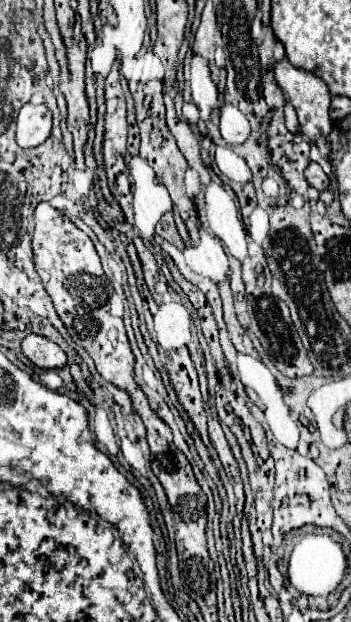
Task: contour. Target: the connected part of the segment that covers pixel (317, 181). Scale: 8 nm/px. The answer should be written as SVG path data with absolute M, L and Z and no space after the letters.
M310 163L310 165L306 167L306 181L308 181L312 187L316 187L318 191L328 189L328 177L326 177L326 173L322 171L322 167L320 167L318 163Z

